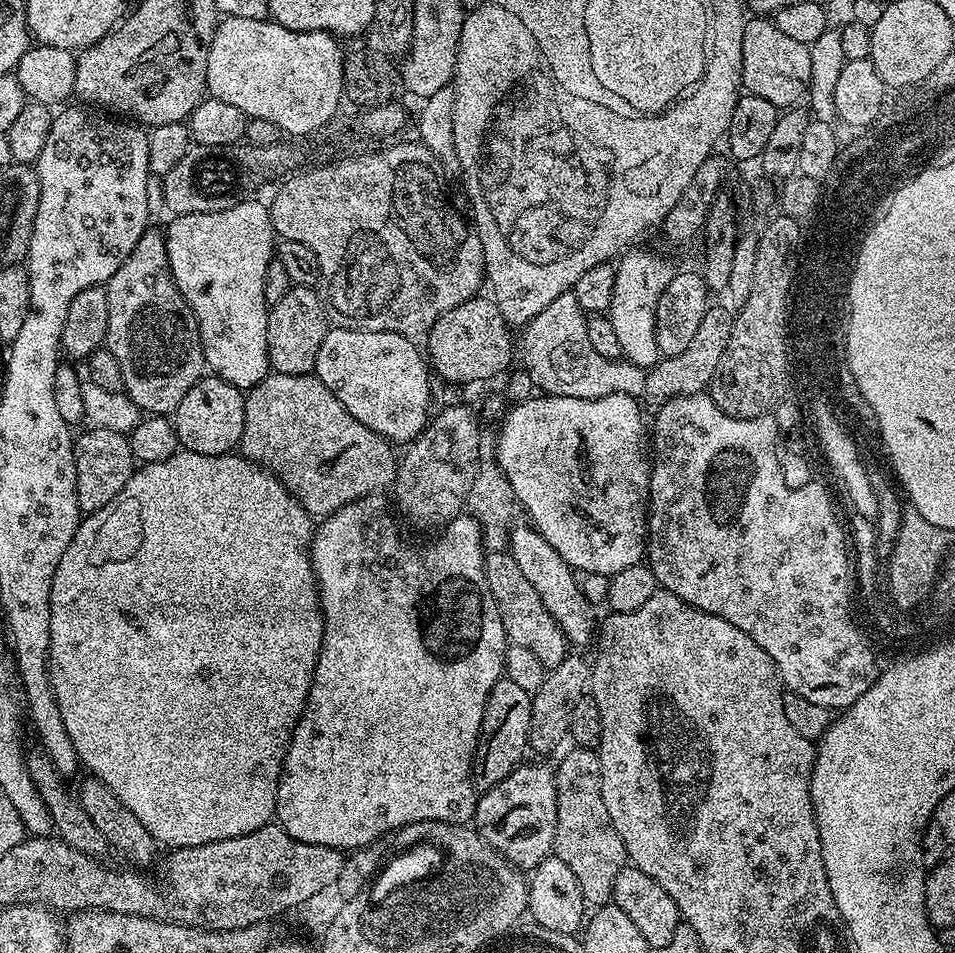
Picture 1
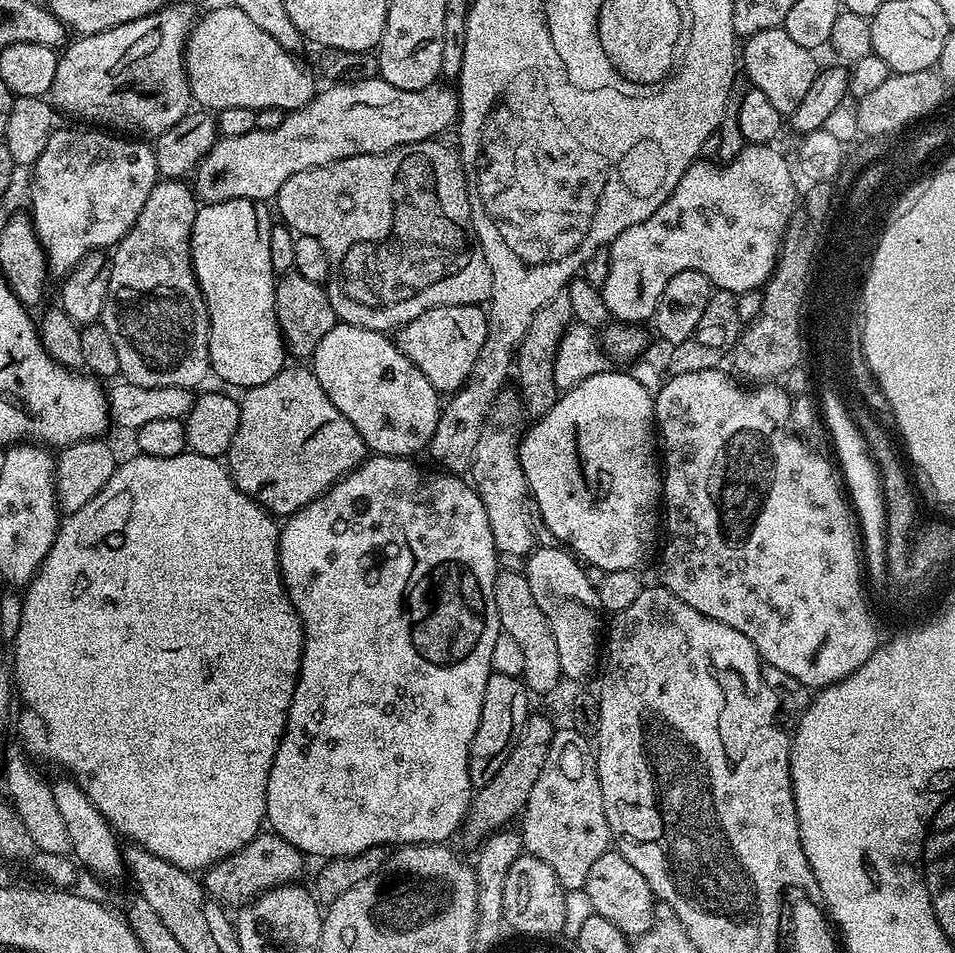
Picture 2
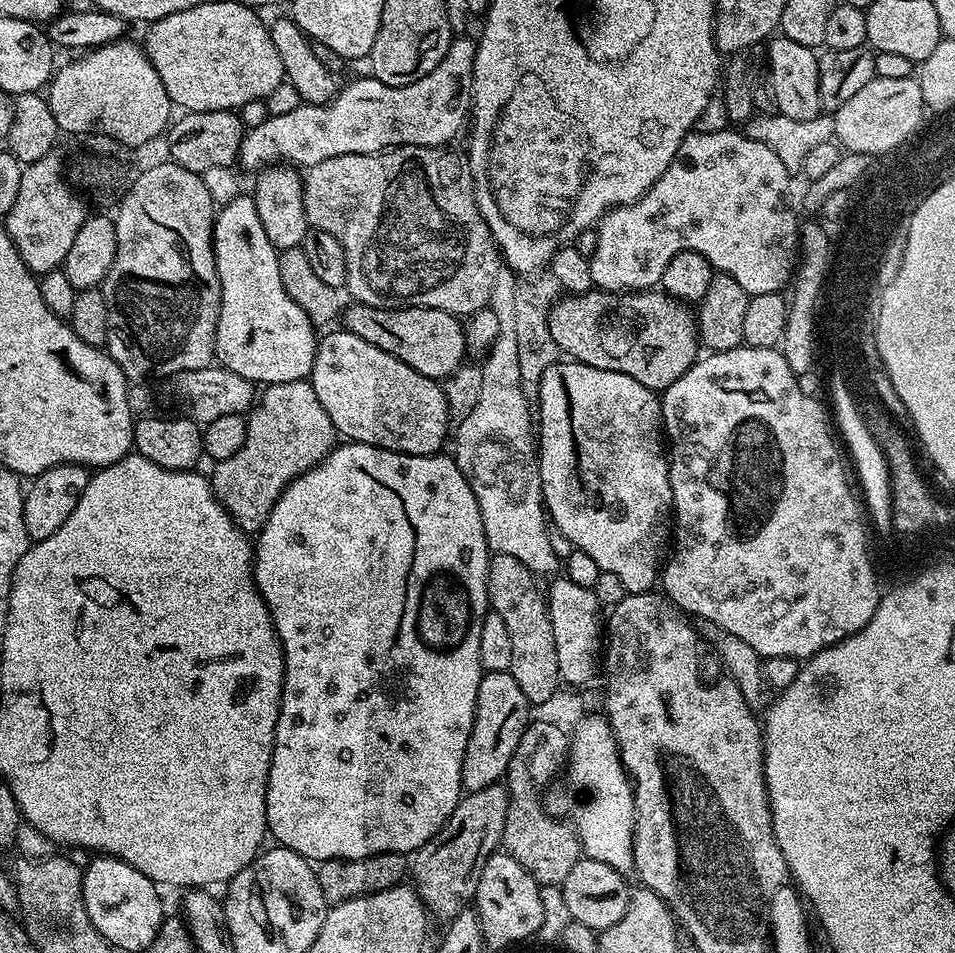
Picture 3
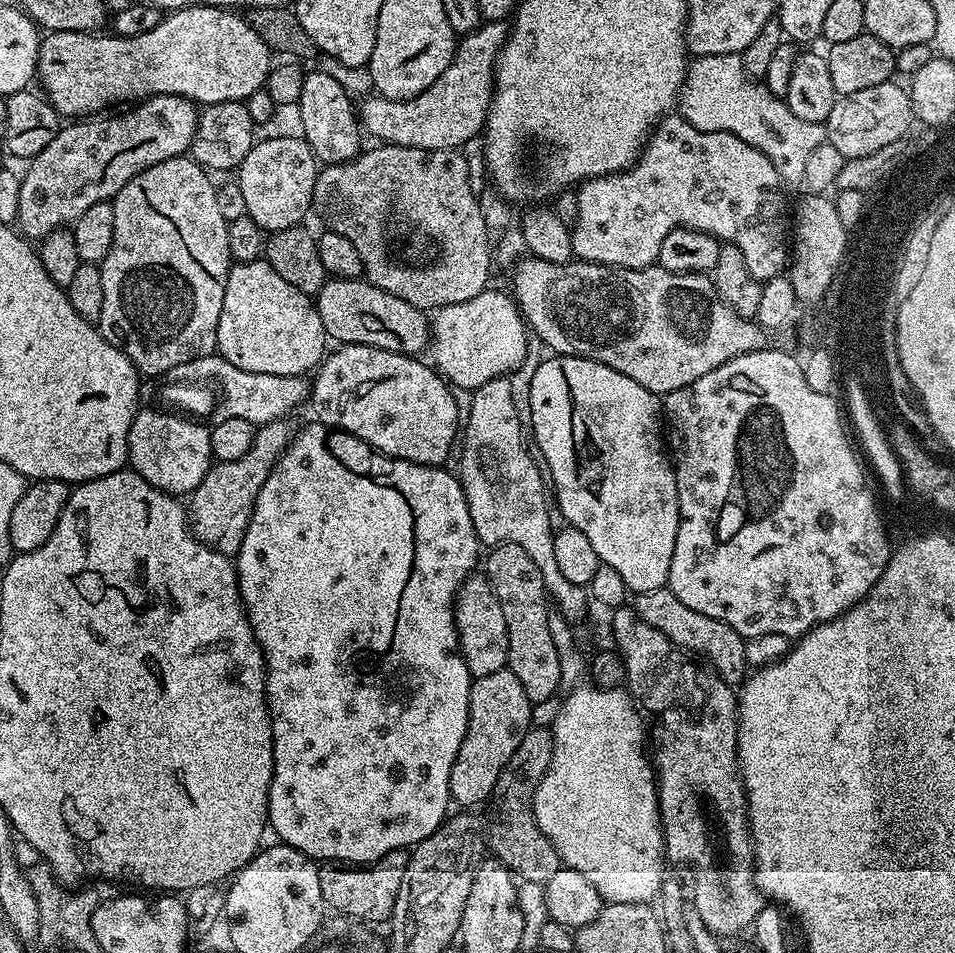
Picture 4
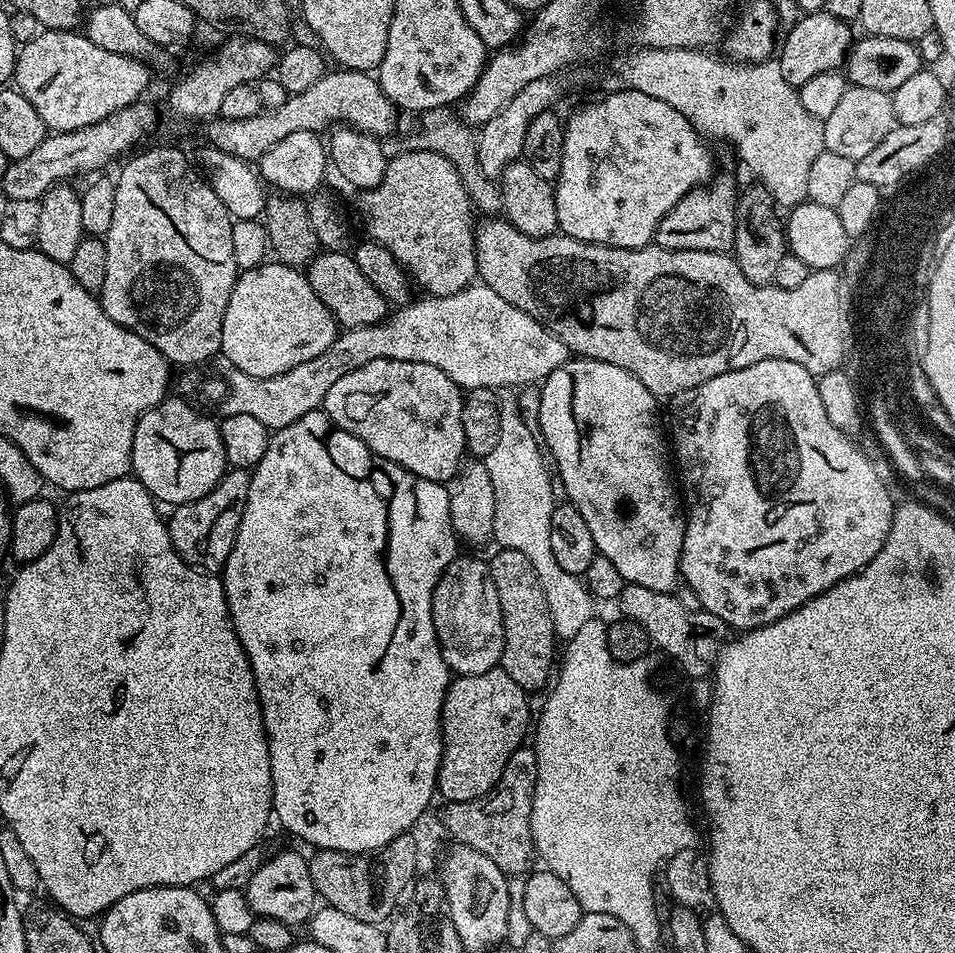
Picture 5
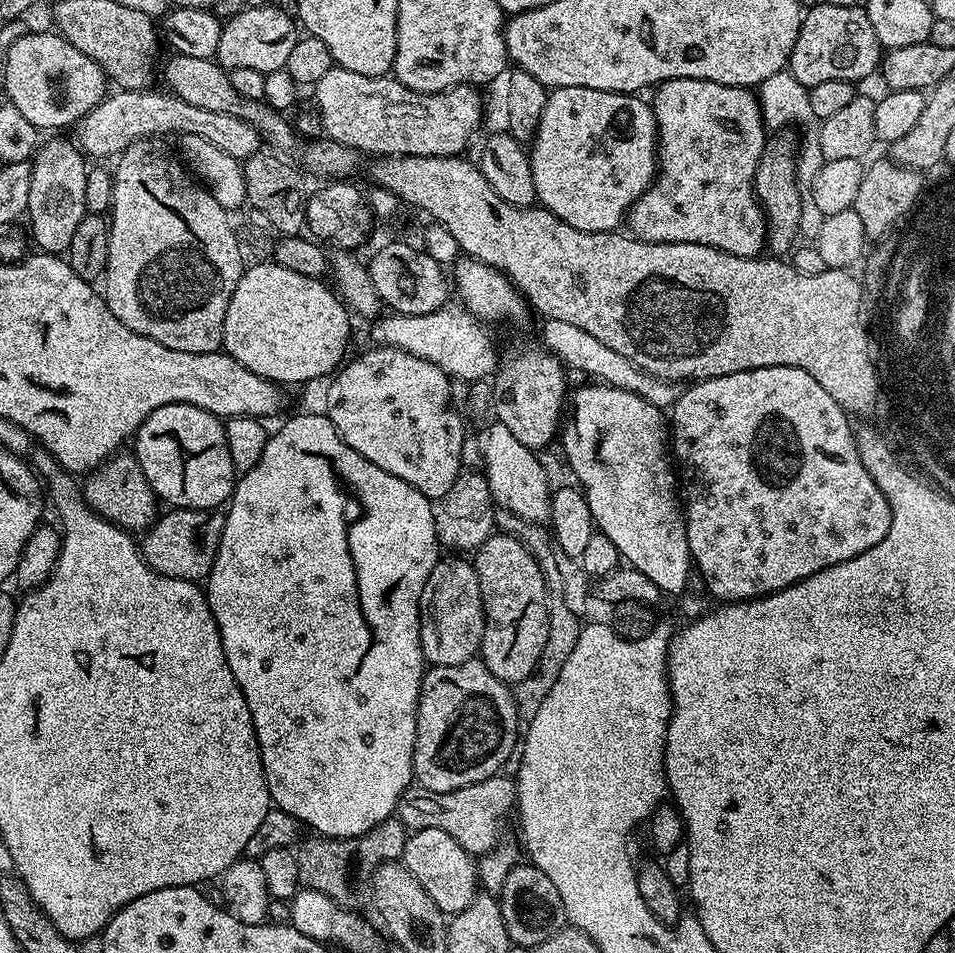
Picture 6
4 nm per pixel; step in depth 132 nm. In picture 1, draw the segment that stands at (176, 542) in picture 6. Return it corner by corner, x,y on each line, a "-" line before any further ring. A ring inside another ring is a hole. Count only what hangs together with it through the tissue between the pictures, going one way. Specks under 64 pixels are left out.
272,372
247,389
239,455
280,479
285,490
313,518
330,516
350,502
379,493
387,484
389,487
395,481
398,467
398,456
392,453
392,448
393,445
370,430
370,426
362,426
362,422
358,422
314,374

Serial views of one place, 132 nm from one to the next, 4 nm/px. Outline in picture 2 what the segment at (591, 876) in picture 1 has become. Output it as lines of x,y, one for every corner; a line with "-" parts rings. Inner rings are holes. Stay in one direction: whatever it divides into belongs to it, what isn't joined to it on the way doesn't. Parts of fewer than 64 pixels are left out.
565,726
561,732
560,729
553,731
550,750
546,754
544,765
538,774
538,782
534,782
534,786
530,790
530,798
526,802
522,815
519,817
518,831
520,833
520,842
523,851
534,858
542,858
542,862
546,862
546,866
550,866
550,870
554,870
554,874
558,874
558,882
564,887
565,893
573,894
580,889
583,889
584,883
586,882
586,874
590,874
590,866
594,866
594,862
598,862
598,858
602,858
602,854
609,851
610,845
613,843
612,831
606,822
606,814
604,813
604,807
602,806
602,786
598,782
594,744
589,737
576,732
571,726

